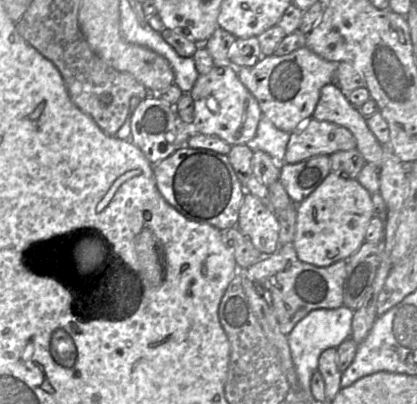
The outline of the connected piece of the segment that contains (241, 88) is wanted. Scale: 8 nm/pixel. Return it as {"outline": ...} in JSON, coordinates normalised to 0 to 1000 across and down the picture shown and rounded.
{"outline":[[[549,153],[518,156],[504,178],[477,186],[456,225],[465,250],[463,327],[523,337],[554,361],[604,349],[631,287],[619,250],[576,200],[568,168]]]}

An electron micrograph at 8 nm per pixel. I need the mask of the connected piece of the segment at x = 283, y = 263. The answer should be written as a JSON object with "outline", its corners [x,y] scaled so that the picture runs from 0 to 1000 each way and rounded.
{"outline":[[[703,604],[671,606],[652,631],[633,634],[585,671],[585,681],[635,710],[650,728],[659,782],[671,817],[691,829],[707,804],[741,772],[758,765],[803,765],[823,757],[823,700],[830,683],[830,644],[813,644],[784,661],[724,649]]]}

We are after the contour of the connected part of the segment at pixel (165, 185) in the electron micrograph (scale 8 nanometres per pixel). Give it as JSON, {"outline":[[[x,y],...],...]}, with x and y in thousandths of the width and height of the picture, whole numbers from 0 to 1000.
{"outline":[[[446,351],[439,364],[367,408],[367,431],[393,495],[446,540],[501,554],[530,572],[568,559],[590,473],[544,384],[501,369],[456,366]]]}

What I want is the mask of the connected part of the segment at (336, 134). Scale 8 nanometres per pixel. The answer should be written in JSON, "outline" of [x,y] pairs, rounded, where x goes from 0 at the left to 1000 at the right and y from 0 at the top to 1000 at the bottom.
{"outline":[[[743,292],[695,332],[683,403],[710,406],[760,384],[791,386],[811,374],[851,366],[851,339],[832,317]]]}

